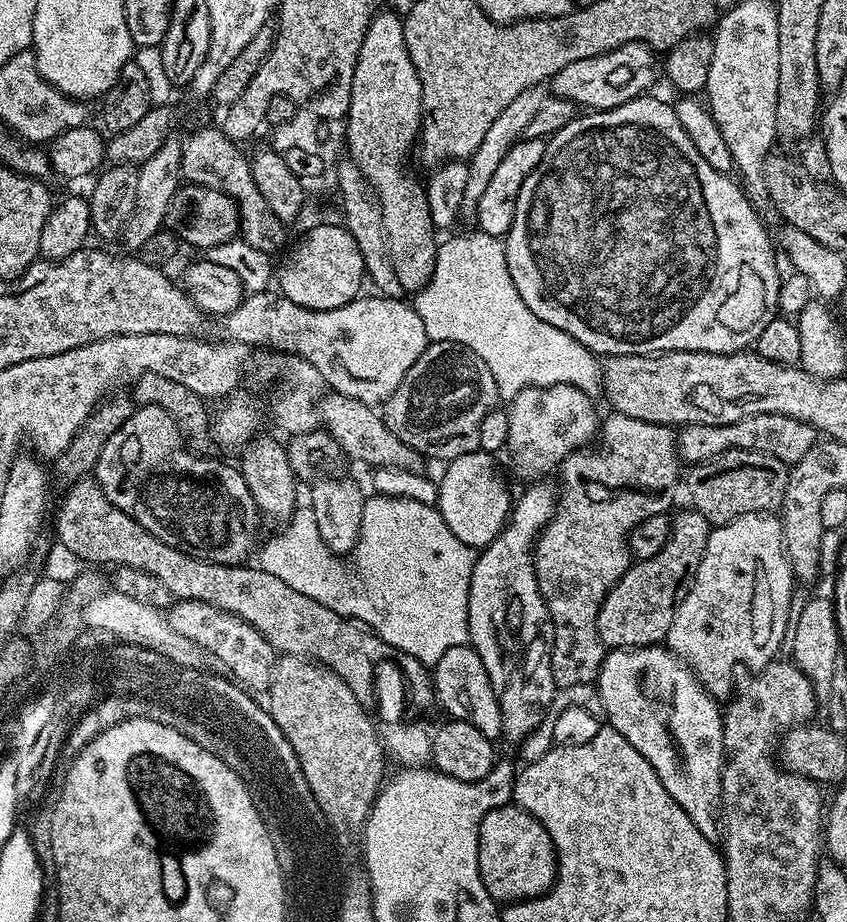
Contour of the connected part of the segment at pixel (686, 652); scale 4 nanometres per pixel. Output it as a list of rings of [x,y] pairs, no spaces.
[[[742,514],[713,527],[702,562],[674,614],[667,647],[691,668],[711,696],[731,697],[739,664],[755,670],[777,659],[788,612],[794,607],[792,584],[794,573],[784,553],[779,515]]]

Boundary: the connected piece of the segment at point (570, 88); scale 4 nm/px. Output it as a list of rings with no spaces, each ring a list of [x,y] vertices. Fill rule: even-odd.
[[[630,42],[628,46],[618,46],[604,54],[582,58],[578,62],[570,62],[570,66],[562,66],[562,70],[558,70],[558,74],[550,79],[550,92],[551,95],[572,101],[584,110],[617,108],[645,95],[651,89],[648,87],[656,80],[656,70],[658,74],[656,59],[657,53],[648,45]]]

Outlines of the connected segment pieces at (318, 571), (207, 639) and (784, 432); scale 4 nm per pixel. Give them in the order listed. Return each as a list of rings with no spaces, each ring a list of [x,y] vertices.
[[[382,467],[373,471],[375,488],[388,496],[367,497],[363,506],[362,526],[359,527],[359,538],[356,540],[355,546],[350,553],[352,566],[348,566],[339,555],[331,552],[326,546],[318,532],[317,519],[314,518],[311,507],[300,506],[292,514],[292,519],[287,521],[283,527],[284,532],[280,532],[277,536],[272,536],[264,545],[259,545],[258,556],[260,552],[260,560],[258,566],[262,570],[266,570],[266,574],[274,574],[274,578],[282,578],[282,582],[286,582],[286,586],[292,587],[293,590],[298,590],[298,594],[306,594],[306,598],[312,598],[319,602],[327,609],[334,610],[336,614],[342,614],[348,619],[357,620],[362,624],[367,625],[372,629],[376,636],[382,638],[384,644],[387,644],[389,649],[398,649],[401,655],[415,656],[419,661],[422,661],[425,666],[434,666],[446,650],[450,650],[453,646],[468,644],[471,636],[469,634],[469,586],[470,578],[473,576],[473,568],[476,565],[477,551],[472,547],[464,544],[462,540],[456,537],[452,530],[448,528],[443,516],[434,503],[437,501],[437,483],[427,477],[425,473],[412,472],[408,470],[400,470],[398,467]]]
[[[176,600],[167,609],[166,615],[170,626],[174,626],[178,634],[190,638],[207,653],[213,652],[233,672],[228,671],[244,688],[267,689],[269,682],[272,681],[272,669],[276,666],[278,653],[257,628],[234,614],[222,611],[218,606],[210,606],[197,600]]]
[[[766,413],[733,424],[685,424],[679,429],[676,447],[681,461],[689,465],[700,464],[703,460],[713,460],[718,454],[731,448],[753,448],[791,466],[805,456],[806,450],[810,450],[810,446],[814,446],[817,439],[818,433],[812,425],[794,417]]]

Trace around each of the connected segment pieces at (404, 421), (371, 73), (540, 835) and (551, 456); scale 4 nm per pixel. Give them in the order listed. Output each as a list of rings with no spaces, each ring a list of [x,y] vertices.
[[[434,340],[425,348],[418,362],[414,362],[414,366],[406,370],[406,378],[402,378],[398,390],[394,390],[394,394],[384,401],[382,415],[385,424],[394,426],[396,436],[418,450],[421,456],[433,456],[436,460],[442,460],[441,462],[449,462],[459,455],[470,454],[479,449],[478,430],[482,430],[482,418],[493,412],[499,400],[498,382],[494,382],[490,366],[486,366],[486,362],[482,362],[482,358],[474,354],[474,350],[453,340]]]
[[[377,11],[373,16],[368,32],[362,38],[362,46],[358,50],[350,90],[350,106],[346,117],[346,150],[362,170],[362,174],[368,180],[368,185],[372,187],[372,192],[380,202],[382,222],[386,222],[386,238],[390,242],[390,254],[394,262],[394,274],[398,274],[398,282],[402,282],[405,293],[415,294],[432,280],[436,269],[438,232],[432,227],[425,185],[421,181],[419,184],[412,177],[411,170],[407,168],[408,155],[411,152],[413,155],[422,131],[424,118],[422,86],[414,70],[414,62],[410,62],[410,54],[406,50],[403,19],[392,12],[384,11]]]
[[[513,803],[488,811],[479,828],[479,873],[492,900],[516,904],[543,896],[556,880],[559,864],[549,832],[529,812]]]
[[[573,384],[549,388],[523,388],[510,402],[510,434],[506,445],[512,451],[512,468],[524,482],[536,482],[547,472],[557,471],[571,452],[587,448],[597,439],[601,417],[596,417],[593,397]]]

